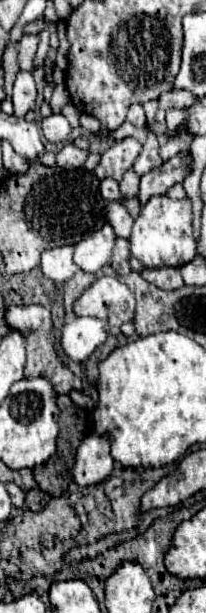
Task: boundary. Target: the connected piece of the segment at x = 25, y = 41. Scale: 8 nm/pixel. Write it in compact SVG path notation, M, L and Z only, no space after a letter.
M24 35L20 39L20 53L18 53L18 63L22 71L32 71L32 59L36 55L36 47L38 47L40 37L38 35Z

